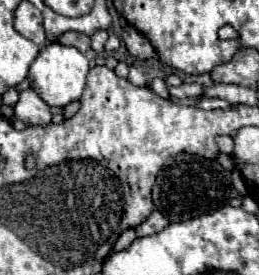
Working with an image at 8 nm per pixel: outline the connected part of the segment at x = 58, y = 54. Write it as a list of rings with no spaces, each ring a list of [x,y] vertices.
[[[57,42],[47,44],[37,60],[33,62],[31,70],[29,70],[29,84],[31,88],[49,104],[55,108],[65,108],[67,104],[79,100],[83,96],[85,90],[85,76],[89,72],[89,62],[87,58],[73,46],[61,46]]]

